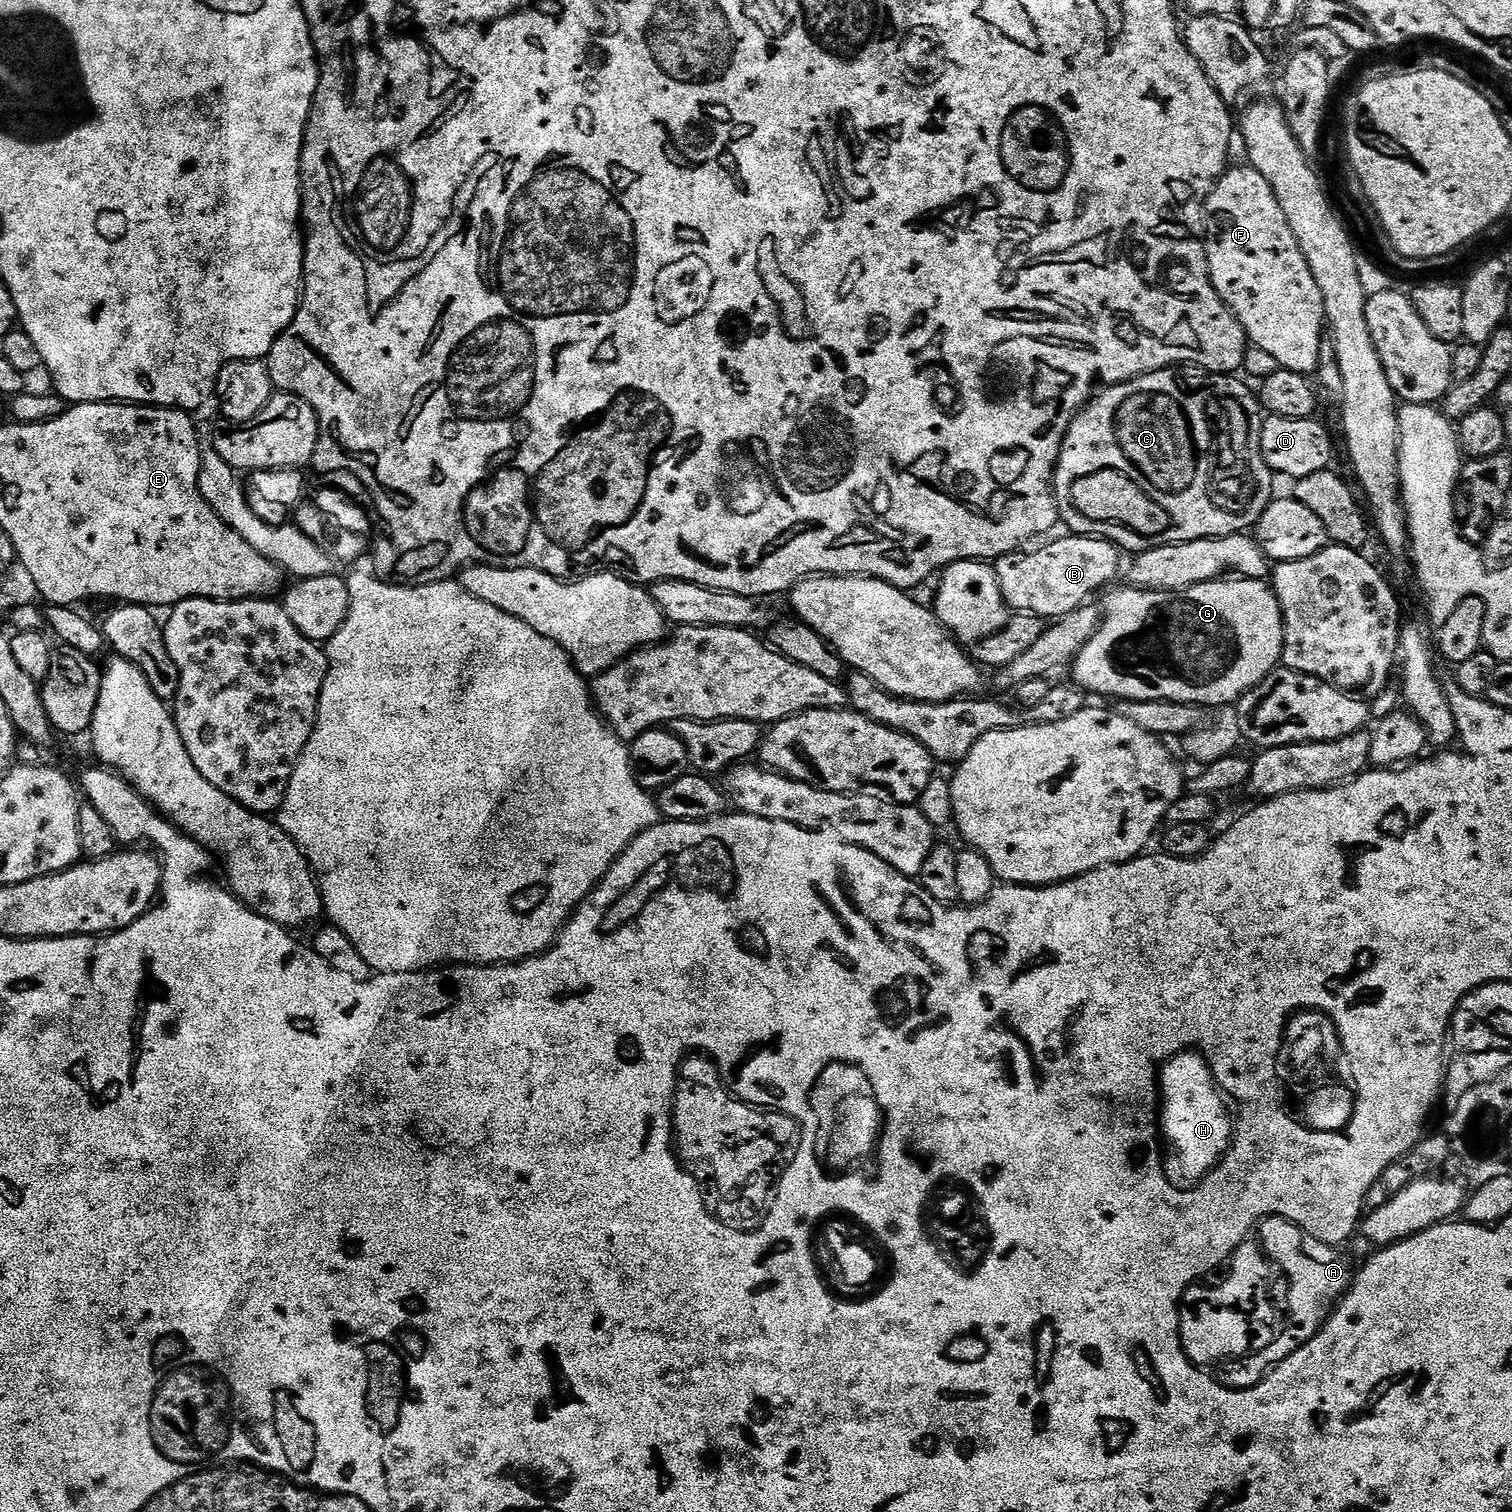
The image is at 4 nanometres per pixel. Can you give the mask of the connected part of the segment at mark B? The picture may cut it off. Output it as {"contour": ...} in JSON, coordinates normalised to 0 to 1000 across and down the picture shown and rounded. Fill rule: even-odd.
{"contour":[[[704,353],[696,360],[690,360],[683,365],[680,364],[673,364],[657,371],[660,388],[670,405],[681,405],[691,409],[708,406],[720,399],[727,389],[732,390],[736,386],[735,384],[741,376],[742,368],[741,363],[733,357],[711,353]]]}

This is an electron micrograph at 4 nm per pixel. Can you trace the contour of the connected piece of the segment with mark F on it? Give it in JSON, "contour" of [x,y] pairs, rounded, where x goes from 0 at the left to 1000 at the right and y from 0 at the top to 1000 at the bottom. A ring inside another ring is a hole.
{"contour":[[[827,110],[822,110],[813,110],[810,116],[802,122],[802,126],[798,128],[796,134],[796,158],[799,165],[799,181],[802,185],[802,188],[804,194],[808,197],[808,200],[819,210],[819,213],[823,217],[826,226],[830,229],[837,231],[846,243],[863,247],[870,247],[872,242],[872,226],[877,220],[874,192],[872,192],[872,187],[869,187],[869,181],[866,181],[866,176],[864,176],[864,171],[858,163],[858,157],[856,157],[856,152],[853,152],[853,147],[851,147],[851,142],[848,142],[848,136],[845,136],[845,131],[843,131],[843,126],[840,126],[840,120],[837,120],[837,118],[835,118],[835,115],[832,115],[832,112],[829,112]]]}

